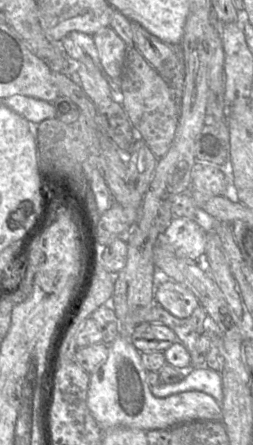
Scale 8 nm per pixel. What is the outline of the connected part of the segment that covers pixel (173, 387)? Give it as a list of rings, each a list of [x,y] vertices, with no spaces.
[[[193,369],[182,381],[175,384],[163,384],[152,388],[151,393],[157,398],[165,398],[173,394],[187,391],[200,391],[213,397],[221,406],[223,415],[223,383],[222,375],[212,369]]]

